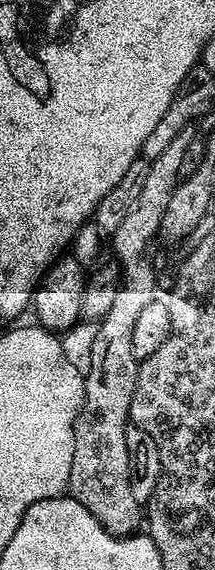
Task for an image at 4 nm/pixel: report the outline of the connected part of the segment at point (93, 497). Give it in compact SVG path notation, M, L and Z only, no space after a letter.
M180 137L160 156L149 163L150 171L146 174L146 180L140 184L138 200L132 212L128 214L124 224L112 232L114 238L113 257L121 263L121 270L124 273L124 287L118 290L111 311L106 314L101 321L102 328L97 331L96 338L99 343L106 342L106 347L102 351L97 351L91 371L86 375L86 404L82 407L82 412L74 424L74 455L72 456L72 472L70 473L70 485L68 487L69 497L74 498L96 520L105 528L107 532L116 538L125 538L133 535L138 525L143 525L144 510L132 496L130 487L130 457L128 456L128 440L126 439L126 427L131 425L130 405L136 392L136 382L138 380L138 368L140 360L133 352L132 334L136 328L136 320L140 317L140 312L144 309L144 304L155 301L154 294L154 270L150 267L150 262L146 259L146 249L150 246L150 241L159 237L161 221L164 212L167 211L168 202L172 199L173 192L178 188L180 179L180 160L183 159L187 139Z

